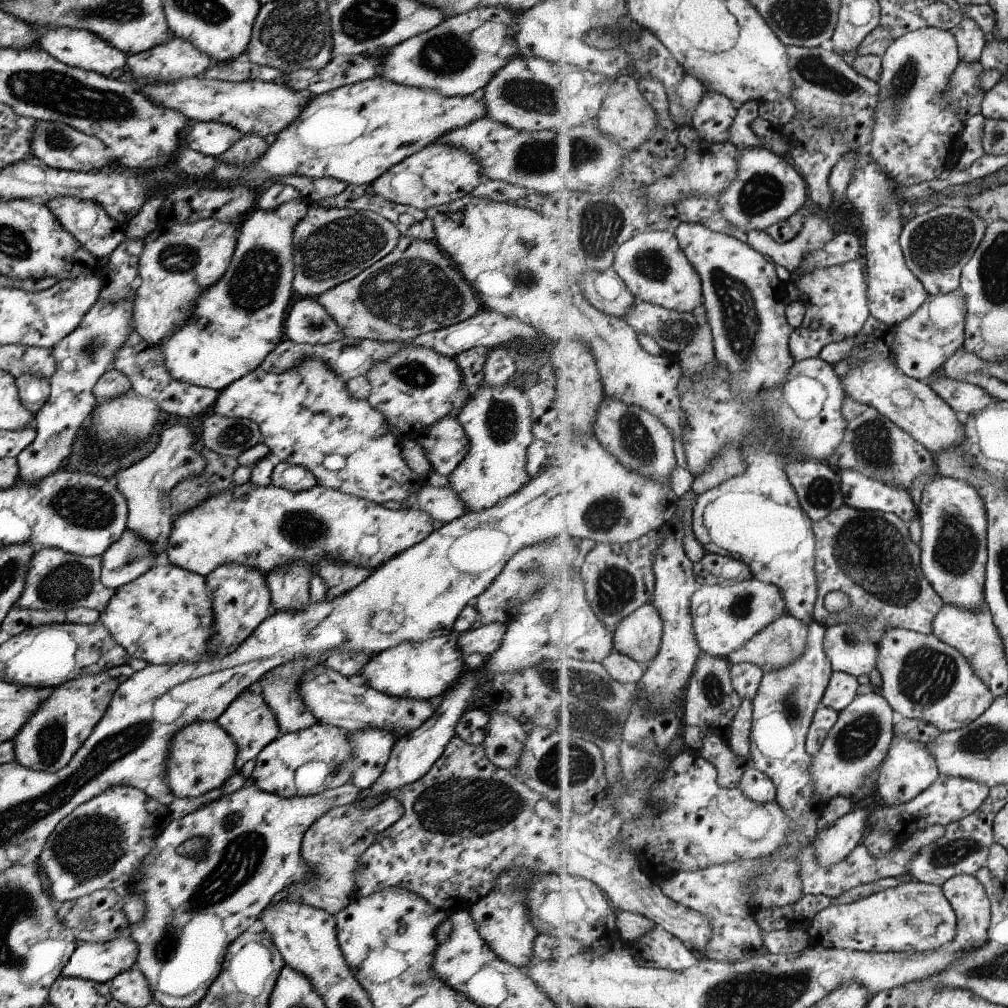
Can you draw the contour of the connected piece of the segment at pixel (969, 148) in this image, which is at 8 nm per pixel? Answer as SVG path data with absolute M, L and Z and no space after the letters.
M982 112L967 119L963 133L965 147L957 170L969 168L977 158L986 154L982 141L986 125L986 116Z

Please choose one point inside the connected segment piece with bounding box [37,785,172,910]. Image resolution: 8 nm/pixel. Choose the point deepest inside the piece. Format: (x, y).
(98, 845)

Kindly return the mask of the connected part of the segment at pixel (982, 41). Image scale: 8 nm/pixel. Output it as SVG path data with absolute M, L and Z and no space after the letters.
M964 14L963 32L959 32L959 46L961 46L961 63L976 63L982 57L984 48L988 45L990 36L983 29Z

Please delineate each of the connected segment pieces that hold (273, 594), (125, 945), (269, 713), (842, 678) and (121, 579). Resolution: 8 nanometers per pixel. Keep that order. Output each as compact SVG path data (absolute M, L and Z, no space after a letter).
M294 561L266 573L264 581L273 612L303 610L310 603L308 586L311 576L311 565L304 561Z
M127 934L104 943L78 943L61 969L61 977L107 983L115 975L134 968L138 946Z
M252 686L239 693L227 708L216 718L215 722L233 739L238 753L235 759L235 772L248 760L254 759L257 753L273 739L279 736L279 727L276 724L274 712L267 706L260 691Z
M833 671L826 693L821 698L821 704L841 712L855 700L860 688L855 675L845 671Z
M174 419L160 432L159 443L148 456L118 472L112 479L126 502L127 516L123 534L99 556L99 580L105 588L116 589L147 572L152 566L169 564L164 552L175 519L170 505L170 490L177 483L204 471L202 456L191 449L190 430L189 423Z

